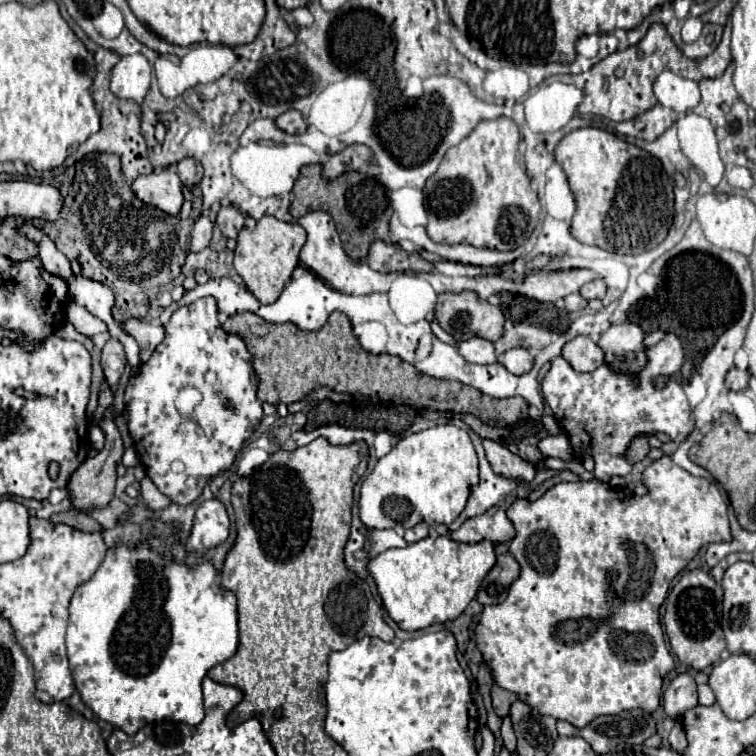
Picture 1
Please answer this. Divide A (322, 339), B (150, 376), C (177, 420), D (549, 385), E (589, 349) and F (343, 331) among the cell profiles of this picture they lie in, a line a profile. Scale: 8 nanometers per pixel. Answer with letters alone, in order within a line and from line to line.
A F
B C
D
E

